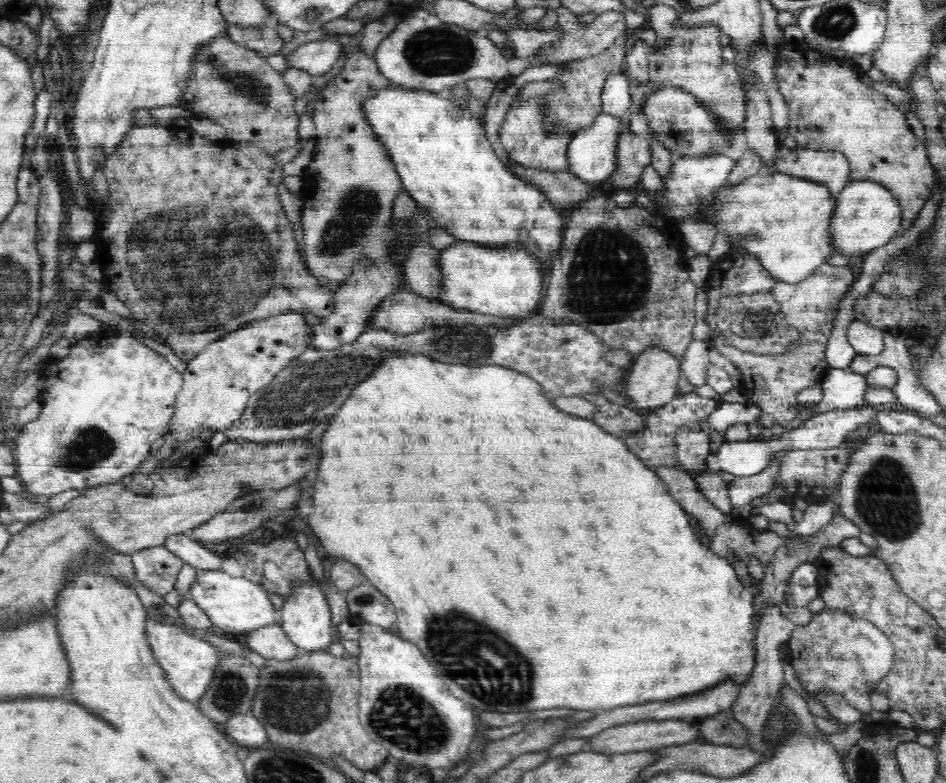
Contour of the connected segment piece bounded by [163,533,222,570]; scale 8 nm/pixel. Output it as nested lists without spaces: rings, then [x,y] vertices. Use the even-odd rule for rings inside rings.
[[[176,533],[164,541],[164,548],[180,557],[184,563],[195,568],[217,568],[222,570],[222,559],[216,553],[208,551],[199,541],[192,540],[189,533]]]

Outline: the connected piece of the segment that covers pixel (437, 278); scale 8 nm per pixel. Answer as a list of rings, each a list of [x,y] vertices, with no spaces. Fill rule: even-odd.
[[[416,241],[403,264],[405,288],[417,293],[418,296],[426,296],[440,303],[440,298],[438,298],[442,281],[440,256],[441,251],[432,248],[428,241]]]

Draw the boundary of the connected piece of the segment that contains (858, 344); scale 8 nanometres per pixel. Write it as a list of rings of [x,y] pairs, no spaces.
[[[853,320],[847,330],[847,339],[859,356],[876,356],[884,352],[884,330],[862,320]]]

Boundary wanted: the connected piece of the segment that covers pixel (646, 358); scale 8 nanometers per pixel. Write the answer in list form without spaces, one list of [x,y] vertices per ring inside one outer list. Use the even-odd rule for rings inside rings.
[[[650,347],[634,357],[626,394],[638,408],[660,408],[677,393],[680,364],[662,347]]]

